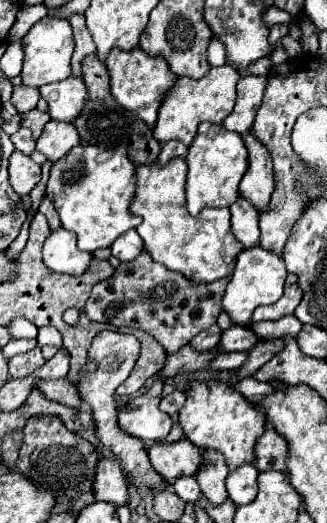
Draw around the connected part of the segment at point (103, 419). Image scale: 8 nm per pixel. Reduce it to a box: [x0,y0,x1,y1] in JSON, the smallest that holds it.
[77,330,165,494]

